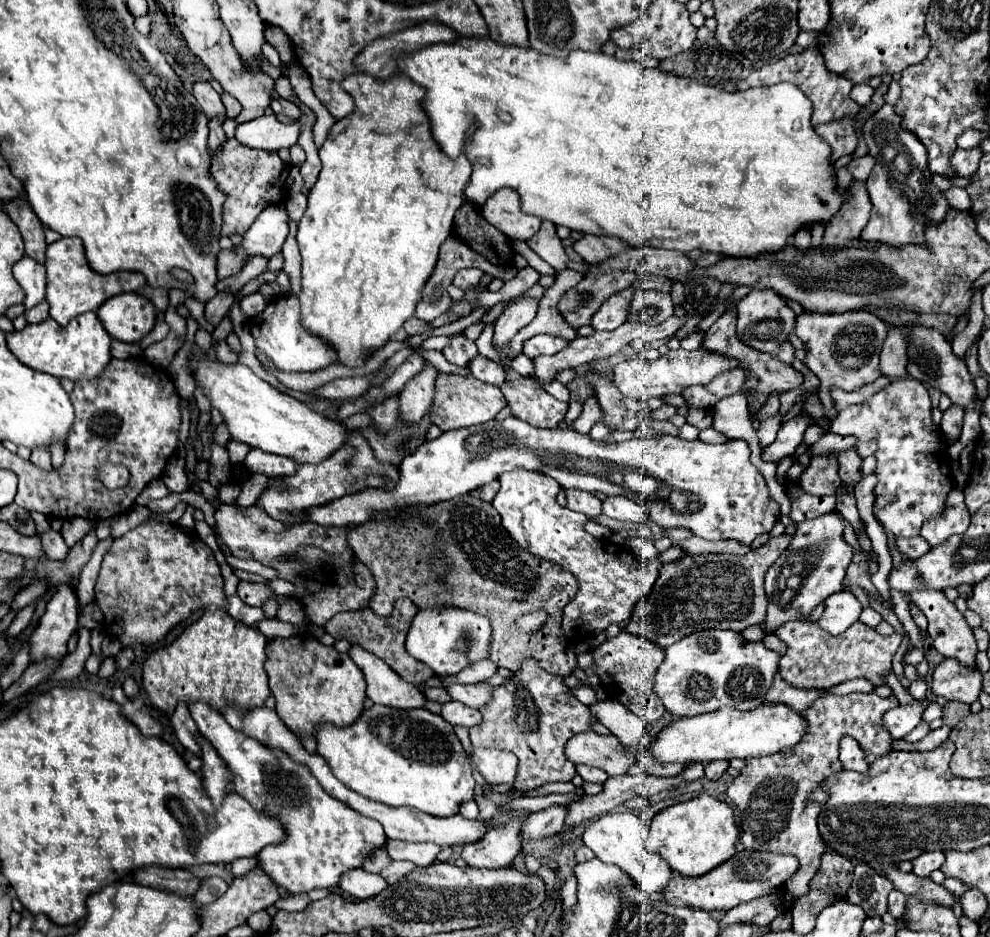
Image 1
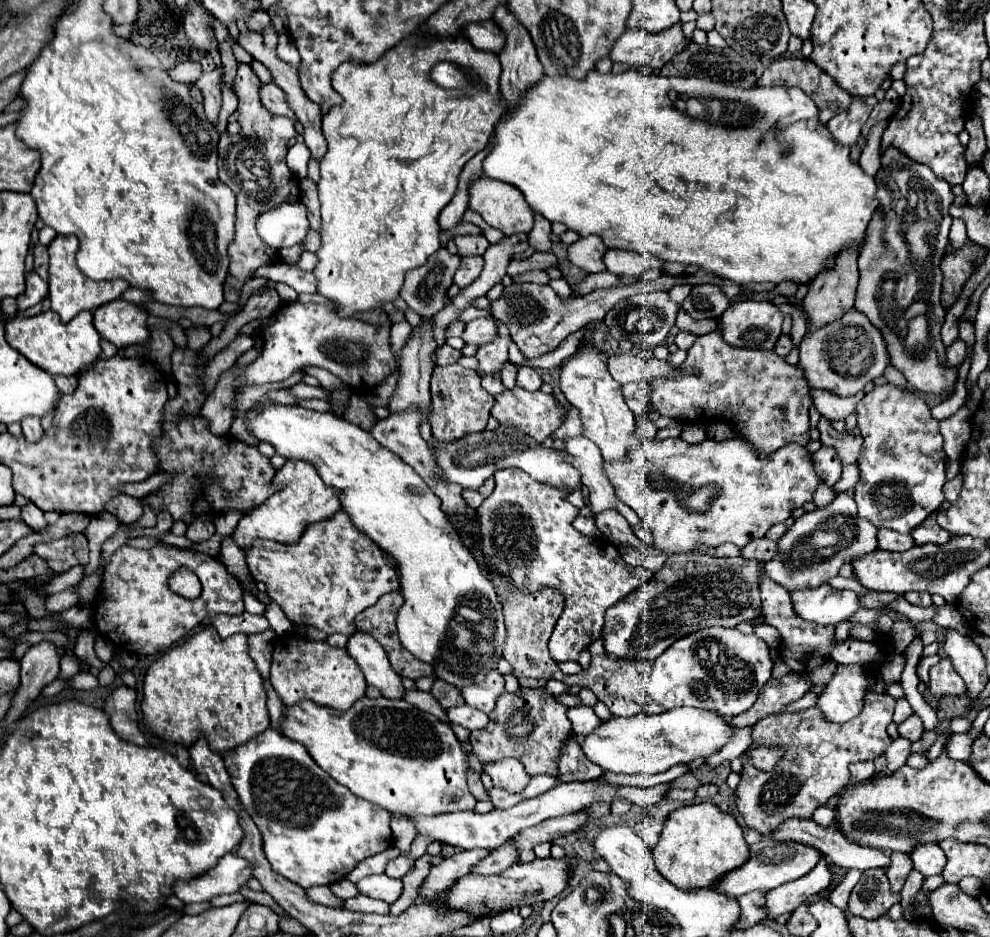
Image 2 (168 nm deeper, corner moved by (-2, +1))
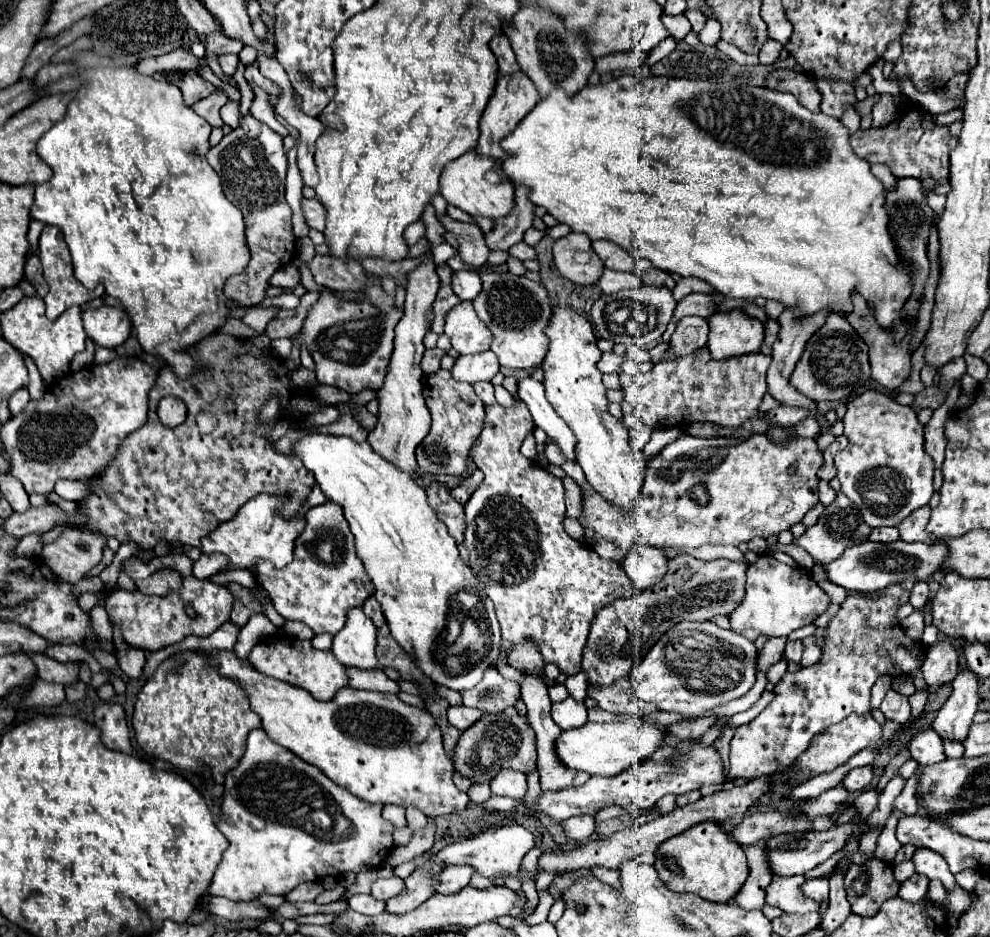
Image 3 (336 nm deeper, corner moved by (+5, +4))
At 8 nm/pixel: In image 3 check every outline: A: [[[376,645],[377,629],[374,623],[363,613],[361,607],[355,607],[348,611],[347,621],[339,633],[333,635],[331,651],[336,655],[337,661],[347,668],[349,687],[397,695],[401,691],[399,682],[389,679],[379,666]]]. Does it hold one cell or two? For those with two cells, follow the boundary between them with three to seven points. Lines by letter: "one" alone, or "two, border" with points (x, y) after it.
A: two, border (380, 667), (374, 669), (347, 668)

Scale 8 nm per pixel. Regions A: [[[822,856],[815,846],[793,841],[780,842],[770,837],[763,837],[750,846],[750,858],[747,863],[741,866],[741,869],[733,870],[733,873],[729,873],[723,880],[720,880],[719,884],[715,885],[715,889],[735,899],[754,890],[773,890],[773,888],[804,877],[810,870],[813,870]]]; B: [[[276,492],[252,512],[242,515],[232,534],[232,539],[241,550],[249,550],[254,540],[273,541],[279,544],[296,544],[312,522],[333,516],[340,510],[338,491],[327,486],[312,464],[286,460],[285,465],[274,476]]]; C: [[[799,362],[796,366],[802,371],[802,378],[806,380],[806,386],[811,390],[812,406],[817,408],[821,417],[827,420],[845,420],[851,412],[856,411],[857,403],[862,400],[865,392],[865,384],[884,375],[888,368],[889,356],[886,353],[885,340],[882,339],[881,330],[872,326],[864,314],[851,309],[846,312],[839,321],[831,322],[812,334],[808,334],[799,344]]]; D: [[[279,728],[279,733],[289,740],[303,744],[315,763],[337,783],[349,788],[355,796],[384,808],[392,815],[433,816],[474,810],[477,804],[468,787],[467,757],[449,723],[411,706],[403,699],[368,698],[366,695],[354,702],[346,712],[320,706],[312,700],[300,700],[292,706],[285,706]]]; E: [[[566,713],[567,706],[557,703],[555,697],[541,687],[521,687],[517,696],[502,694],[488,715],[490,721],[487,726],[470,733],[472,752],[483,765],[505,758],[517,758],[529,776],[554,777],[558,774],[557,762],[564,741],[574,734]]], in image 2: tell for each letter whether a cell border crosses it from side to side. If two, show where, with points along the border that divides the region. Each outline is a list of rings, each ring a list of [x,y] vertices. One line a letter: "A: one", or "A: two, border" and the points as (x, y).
A: one
B: one
C: two, border (811, 390), (821, 389), (838, 396), (848, 396), (857, 391), (862, 391)
D: one
E: one

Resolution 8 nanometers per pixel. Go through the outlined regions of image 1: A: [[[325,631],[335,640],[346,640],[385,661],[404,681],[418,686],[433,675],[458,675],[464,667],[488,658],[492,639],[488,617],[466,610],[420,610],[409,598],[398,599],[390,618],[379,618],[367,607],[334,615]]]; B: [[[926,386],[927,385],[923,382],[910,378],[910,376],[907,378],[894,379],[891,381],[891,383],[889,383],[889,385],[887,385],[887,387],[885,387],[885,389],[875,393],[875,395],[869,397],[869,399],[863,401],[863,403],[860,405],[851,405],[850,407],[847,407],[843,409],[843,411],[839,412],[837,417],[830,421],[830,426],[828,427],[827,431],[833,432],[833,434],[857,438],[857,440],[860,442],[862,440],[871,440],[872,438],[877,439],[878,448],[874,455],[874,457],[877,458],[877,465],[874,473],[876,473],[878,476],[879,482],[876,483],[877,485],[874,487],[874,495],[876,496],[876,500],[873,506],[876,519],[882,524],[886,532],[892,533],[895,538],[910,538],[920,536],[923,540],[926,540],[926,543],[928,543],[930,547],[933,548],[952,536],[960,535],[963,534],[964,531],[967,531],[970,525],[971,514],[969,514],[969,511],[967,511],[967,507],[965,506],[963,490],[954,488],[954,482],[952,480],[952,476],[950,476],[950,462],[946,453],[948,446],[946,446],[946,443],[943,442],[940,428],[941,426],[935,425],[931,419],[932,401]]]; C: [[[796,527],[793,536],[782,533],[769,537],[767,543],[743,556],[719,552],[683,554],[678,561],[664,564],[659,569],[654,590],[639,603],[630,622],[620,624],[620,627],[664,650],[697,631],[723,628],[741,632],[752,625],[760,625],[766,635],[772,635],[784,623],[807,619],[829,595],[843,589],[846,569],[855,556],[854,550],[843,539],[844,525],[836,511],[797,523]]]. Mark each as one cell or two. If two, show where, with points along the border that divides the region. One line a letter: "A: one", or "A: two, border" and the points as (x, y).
A: two, border (419, 609), (411, 619), (404, 640), (404, 647), (413, 657), (424, 662), (435, 674)
B: two, border (953, 487), (946, 496), (943, 514), (927, 520), (922, 525), (920, 535)
C: two, border (792, 536), (784, 551), (770, 565), (764, 575), (763, 588), (767, 607), (762, 625)

